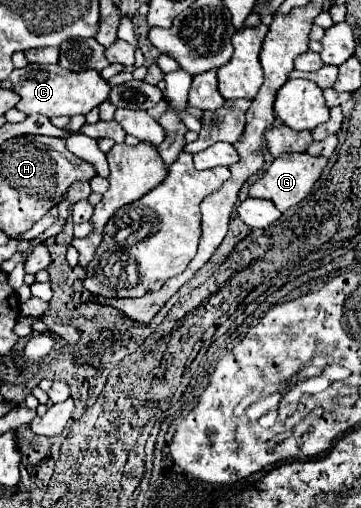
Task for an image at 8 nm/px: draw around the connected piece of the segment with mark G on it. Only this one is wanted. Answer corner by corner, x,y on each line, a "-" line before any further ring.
290,153
290,155
280,155
274,159
274,163
268,167
268,171
250,187
252,197
268,199
272,201
282,213
288,211
290,207
298,205
314,187
314,183
320,179
328,159
326,157
312,157
308,153

